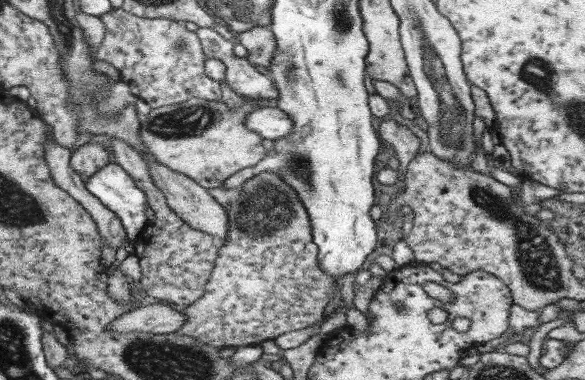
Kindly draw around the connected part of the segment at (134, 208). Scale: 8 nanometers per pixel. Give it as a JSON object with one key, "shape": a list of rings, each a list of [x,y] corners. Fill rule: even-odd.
{"shape":[[[109,163],[105,168],[102,168],[100,172],[88,177],[87,181],[88,189],[97,195],[103,204],[110,208],[123,223],[123,226],[128,232],[129,242],[134,242],[139,238],[139,235],[146,230],[146,226],[149,224],[149,218],[147,218],[147,206],[148,196],[142,188],[139,188],[135,179],[121,166],[119,163]]]}

